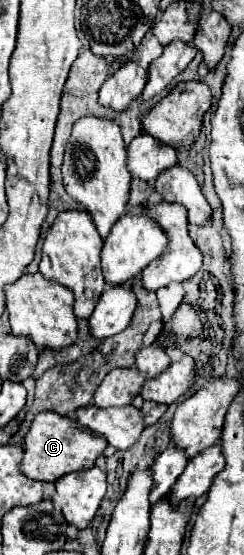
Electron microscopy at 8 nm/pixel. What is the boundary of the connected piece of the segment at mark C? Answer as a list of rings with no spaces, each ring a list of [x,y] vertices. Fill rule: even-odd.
[[[40,412],[24,438],[24,446],[26,454],[20,464],[20,470],[32,480],[56,482],[64,474],[92,468],[96,460],[104,454],[108,444],[104,436],[98,436],[88,428],[82,428],[82,424],[78,424],[78,420],[74,418],[58,416],[56,412]]]

